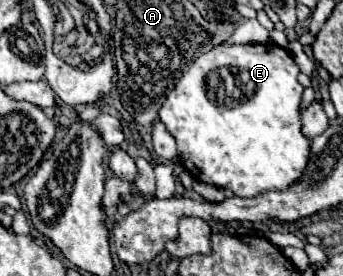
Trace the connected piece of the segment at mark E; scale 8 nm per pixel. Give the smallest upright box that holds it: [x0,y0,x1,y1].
[159,44,311,198]

